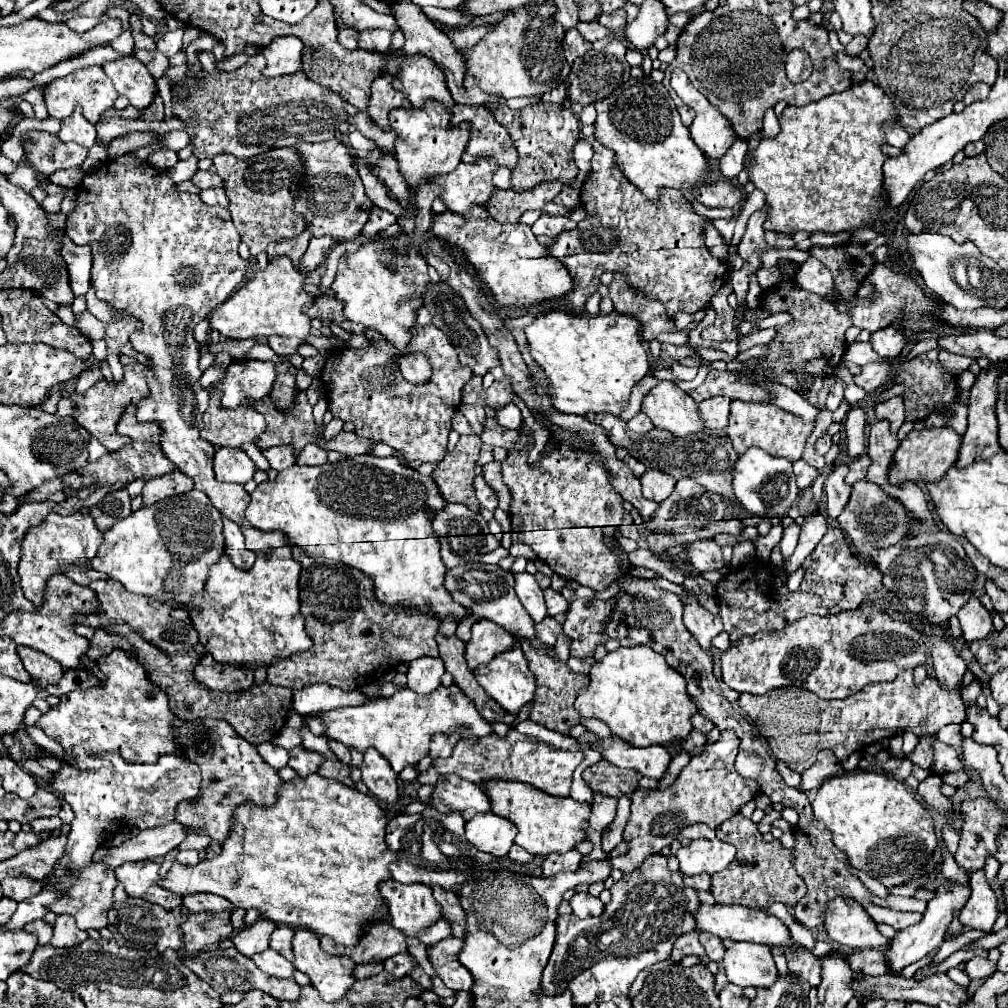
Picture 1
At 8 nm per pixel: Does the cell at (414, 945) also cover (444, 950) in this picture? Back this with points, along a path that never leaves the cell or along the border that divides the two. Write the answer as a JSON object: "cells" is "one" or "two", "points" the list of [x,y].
{"cells":"two","points":[[427,947],[427,957],[429,958],[429,961],[431,962],[431,965],[433,965],[433,969],[435,969],[435,973],[437,973],[438,976]]}

